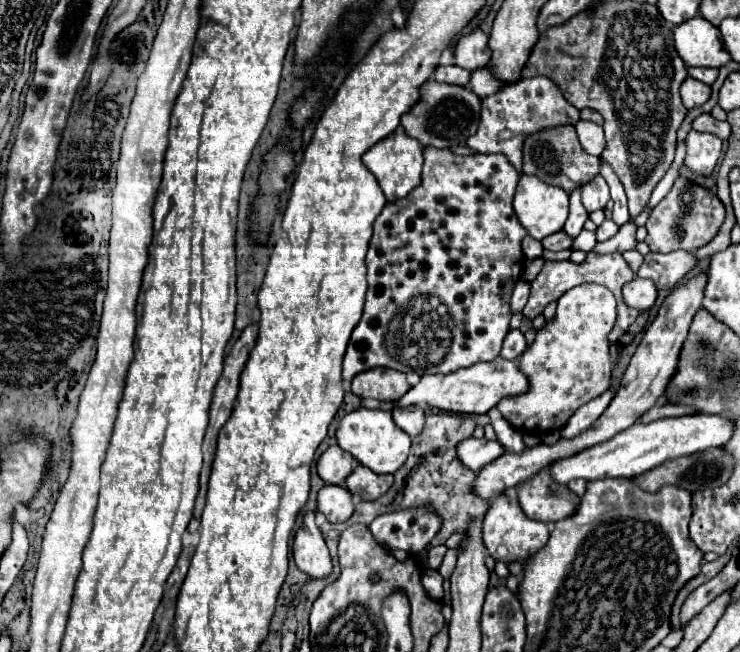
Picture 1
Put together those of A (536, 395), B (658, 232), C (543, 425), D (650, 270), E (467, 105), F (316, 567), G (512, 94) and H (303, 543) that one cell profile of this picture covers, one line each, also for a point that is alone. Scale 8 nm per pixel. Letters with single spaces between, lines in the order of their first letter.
A C
B
D
E
F H
G

